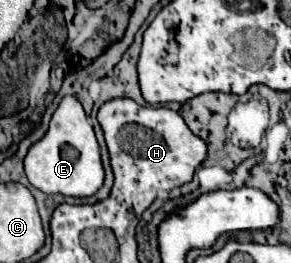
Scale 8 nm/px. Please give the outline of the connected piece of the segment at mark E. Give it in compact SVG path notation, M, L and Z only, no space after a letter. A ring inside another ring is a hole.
M64 96L52 114L46 134L28 148L24 170L32 186L44 194L64 196L92 196L104 182L104 168L100 162L100 148L94 130L84 114L82 104L74 96Z

